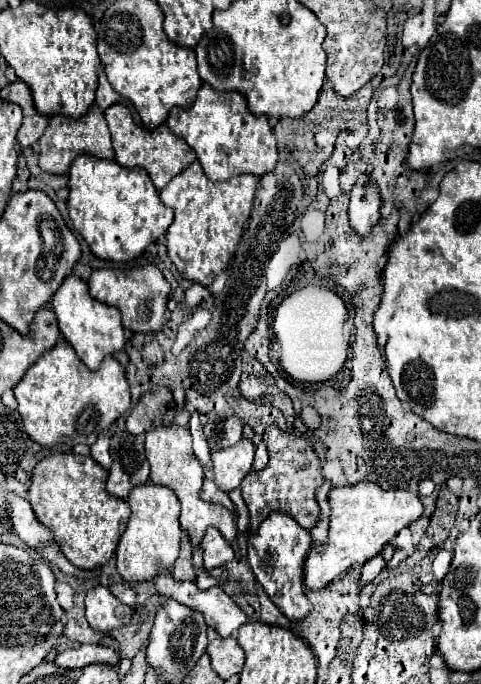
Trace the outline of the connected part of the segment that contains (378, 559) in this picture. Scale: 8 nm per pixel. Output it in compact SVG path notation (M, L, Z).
M380 554L374 556L374 560L368 560L368 562L362 566L362 584L372 582L372 580L384 570L384 566L386 566L386 562L384 562L384 558L382 558Z

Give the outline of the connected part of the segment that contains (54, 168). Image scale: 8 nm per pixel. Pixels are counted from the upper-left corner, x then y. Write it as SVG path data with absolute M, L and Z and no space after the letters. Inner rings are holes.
M94 104L84 116L80 118L68 118L62 114L56 114L50 118L50 124L42 136L40 144L40 168L48 174L66 174L72 166L72 162L82 156L96 156L104 160L114 160L114 150L110 142L110 132L104 120L104 112Z

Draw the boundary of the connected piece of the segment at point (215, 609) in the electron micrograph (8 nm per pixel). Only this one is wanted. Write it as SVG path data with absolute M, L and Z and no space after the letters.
M170 572L154 578L154 584L162 596L174 598L180 604L204 614L206 624L212 626L220 638L230 638L244 622L248 622L240 606L230 596L226 596L226 592L220 586L202 592L194 582L178 584L170 576Z

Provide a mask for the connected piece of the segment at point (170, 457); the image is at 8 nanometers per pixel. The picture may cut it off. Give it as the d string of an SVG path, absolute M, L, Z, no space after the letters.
M170 424L170 426L154 426L146 434L146 458L150 462L150 480L154 484L162 484L174 490L174 494L180 500L182 512L180 512L180 526L188 534L188 540L192 546L198 546L202 542L202 536L208 526L214 526L222 532L224 538L236 538L238 528L234 522L234 514L226 510L224 506L216 506L210 502L204 502L200 498L202 482L204 482L204 466L198 462L198 458L192 452L192 436L188 428Z

